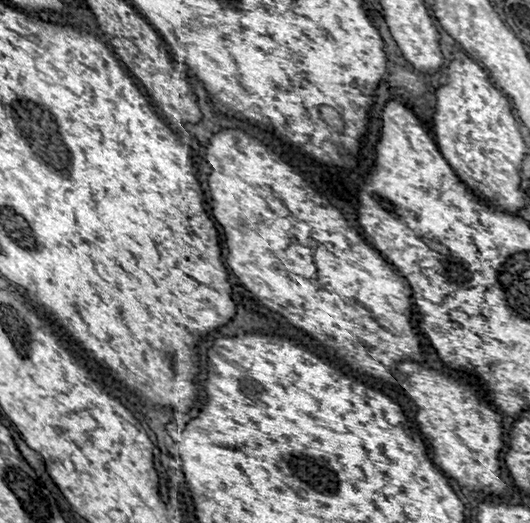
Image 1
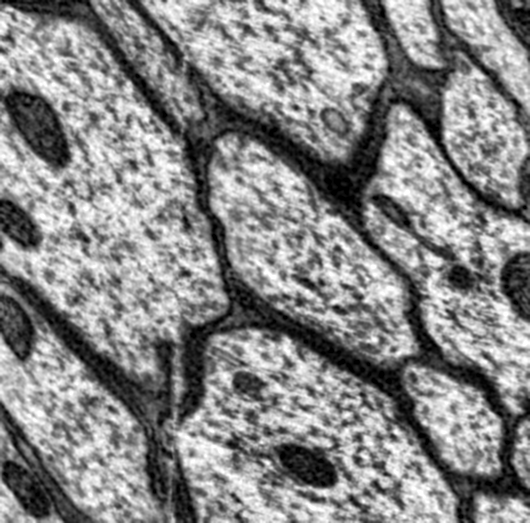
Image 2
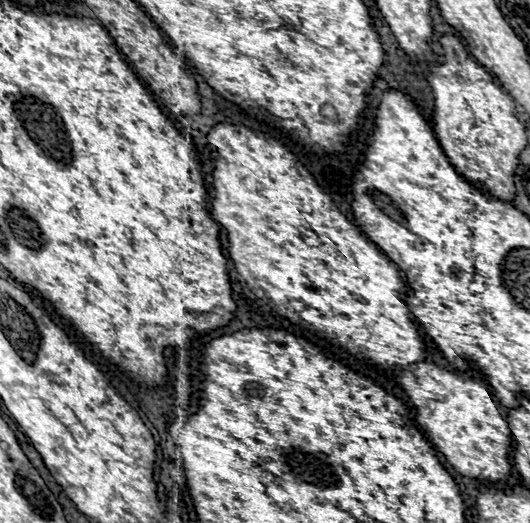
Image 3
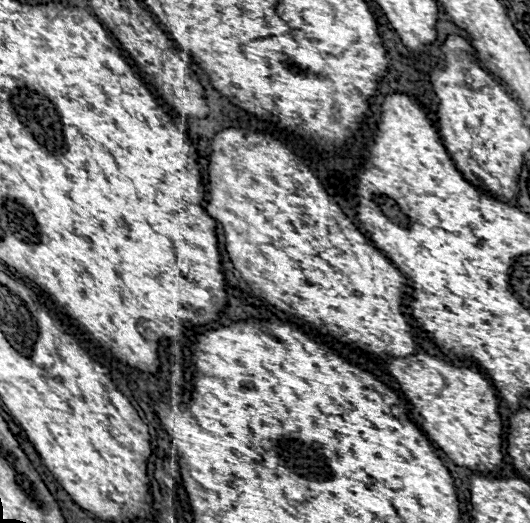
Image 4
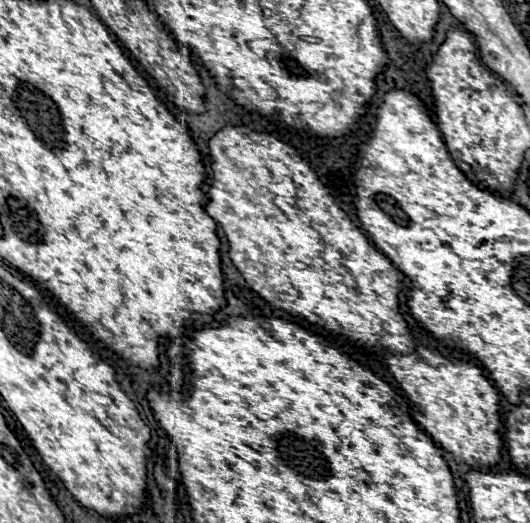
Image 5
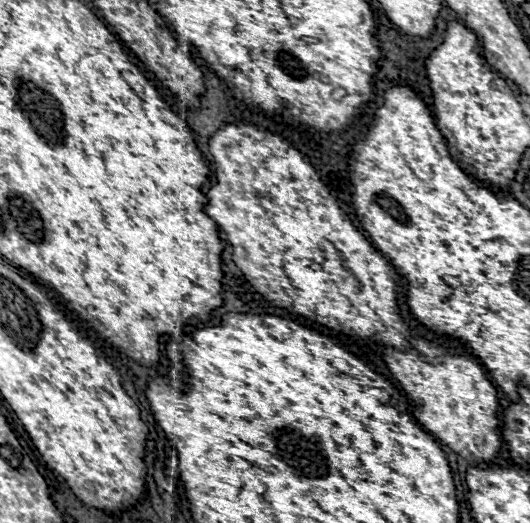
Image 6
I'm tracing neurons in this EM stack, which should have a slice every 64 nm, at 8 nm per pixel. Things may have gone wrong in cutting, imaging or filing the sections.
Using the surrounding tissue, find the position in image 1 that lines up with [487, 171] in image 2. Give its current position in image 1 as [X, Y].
[483, 166]

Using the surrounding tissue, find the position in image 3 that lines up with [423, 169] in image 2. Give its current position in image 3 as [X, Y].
[418, 163]

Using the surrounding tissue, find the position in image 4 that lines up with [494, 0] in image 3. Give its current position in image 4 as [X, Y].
[499, 5]

